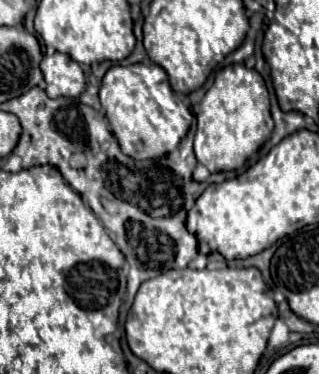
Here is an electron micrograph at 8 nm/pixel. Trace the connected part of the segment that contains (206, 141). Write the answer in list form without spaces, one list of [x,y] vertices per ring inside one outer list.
[[[228,64],[222,68],[216,74],[212,88],[194,108],[194,114],[198,120],[194,152],[198,162],[204,164],[210,172],[240,170],[246,160],[262,148],[274,128],[266,84],[256,70],[250,70],[244,64]]]

